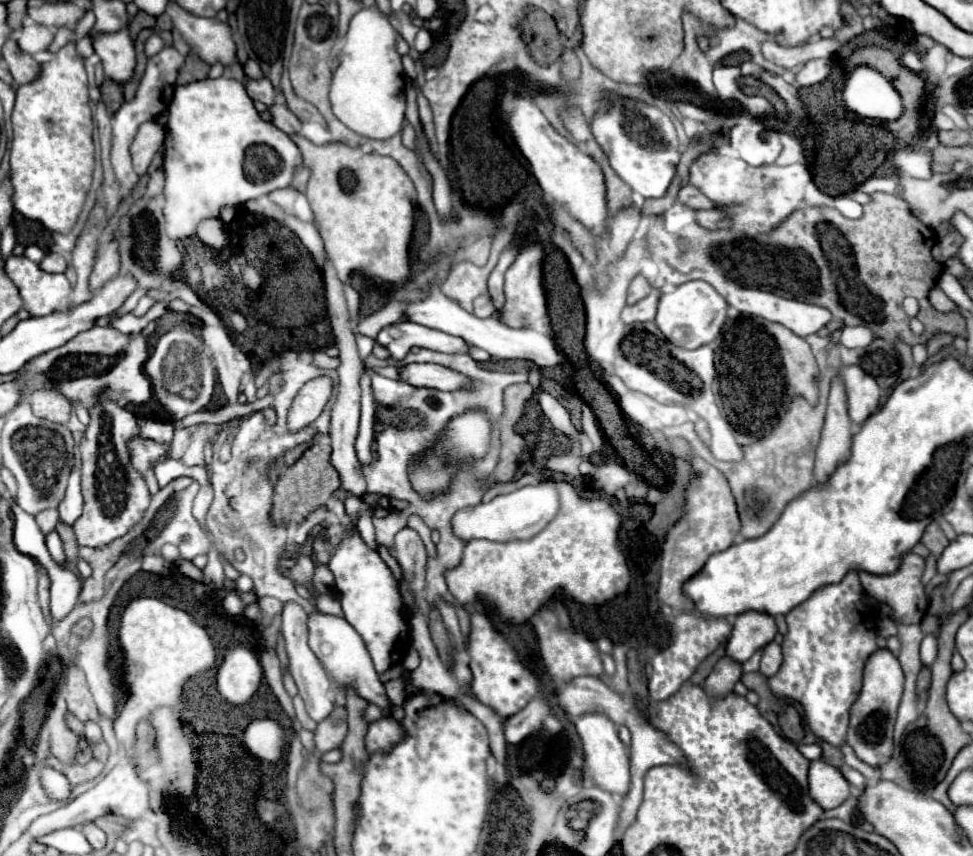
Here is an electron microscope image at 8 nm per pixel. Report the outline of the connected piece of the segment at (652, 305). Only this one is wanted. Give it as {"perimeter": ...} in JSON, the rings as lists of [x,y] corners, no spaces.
{"perimeter":[[[652,290],[650,296],[646,296],[642,302],[638,302],[638,304],[634,304],[634,306],[626,306],[624,312],[622,312],[622,320],[624,320],[626,324],[632,324],[632,322],[650,322],[650,320],[654,320],[660,294],[662,294],[660,290]]]}

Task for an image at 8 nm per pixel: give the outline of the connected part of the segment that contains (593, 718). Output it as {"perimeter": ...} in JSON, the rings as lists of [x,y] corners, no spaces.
{"perimeter":[[[586,714],[576,722],[576,730],[582,740],[584,770],[590,774],[594,784],[610,794],[626,796],[630,786],[630,766],[628,766],[628,754],[624,750],[622,740],[618,738],[614,722],[604,714]]]}

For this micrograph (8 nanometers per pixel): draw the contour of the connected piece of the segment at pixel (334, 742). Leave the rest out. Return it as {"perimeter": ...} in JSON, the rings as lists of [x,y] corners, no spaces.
{"perimeter":[[[338,706],[334,708],[334,712],[324,718],[318,724],[318,730],[314,732],[314,740],[316,740],[316,748],[320,752],[328,752],[334,748],[340,748],[340,744],[344,742],[348,734],[348,724],[346,724],[346,708]]]}

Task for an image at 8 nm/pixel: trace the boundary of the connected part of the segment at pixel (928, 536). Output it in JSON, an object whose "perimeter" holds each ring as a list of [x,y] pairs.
{"perimeter":[[[938,522],[928,524],[928,528],[926,528],[924,536],[922,536],[922,544],[924,544],[936,558],[940,558],[940,554],[942,554],[944,548],[948,546],[948,538],[946,538],[944,532],[940,530]]]}

